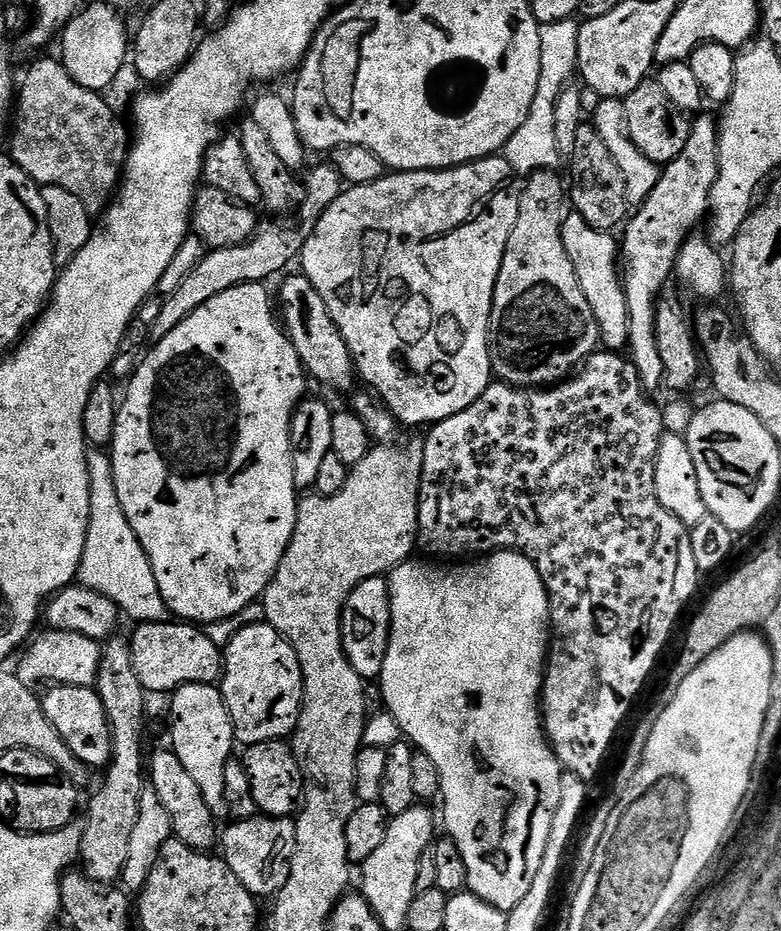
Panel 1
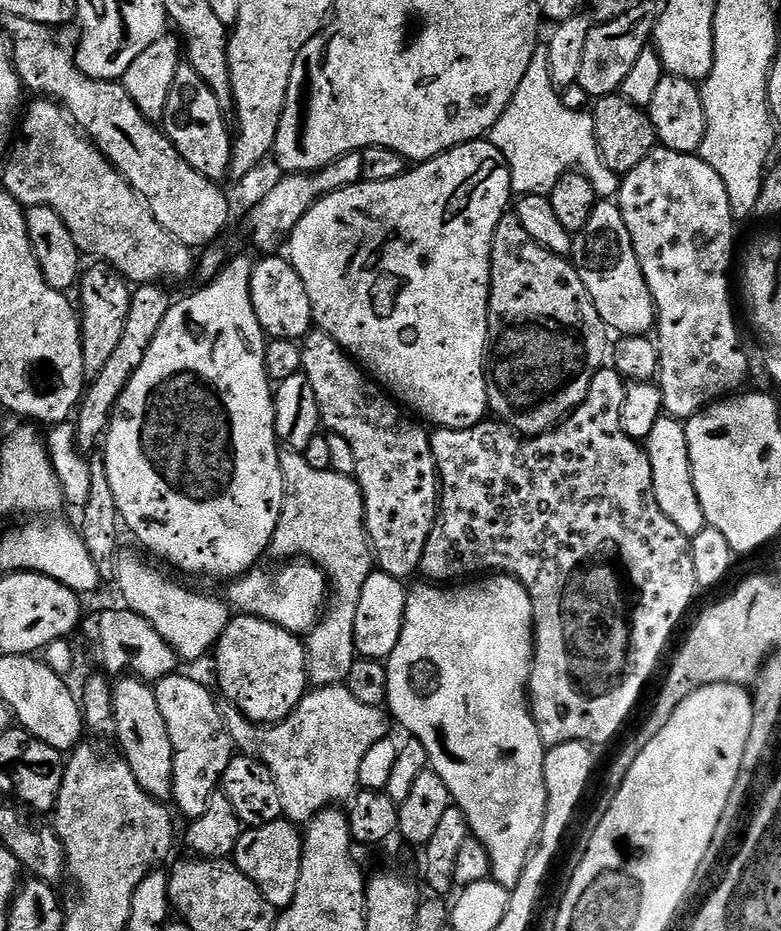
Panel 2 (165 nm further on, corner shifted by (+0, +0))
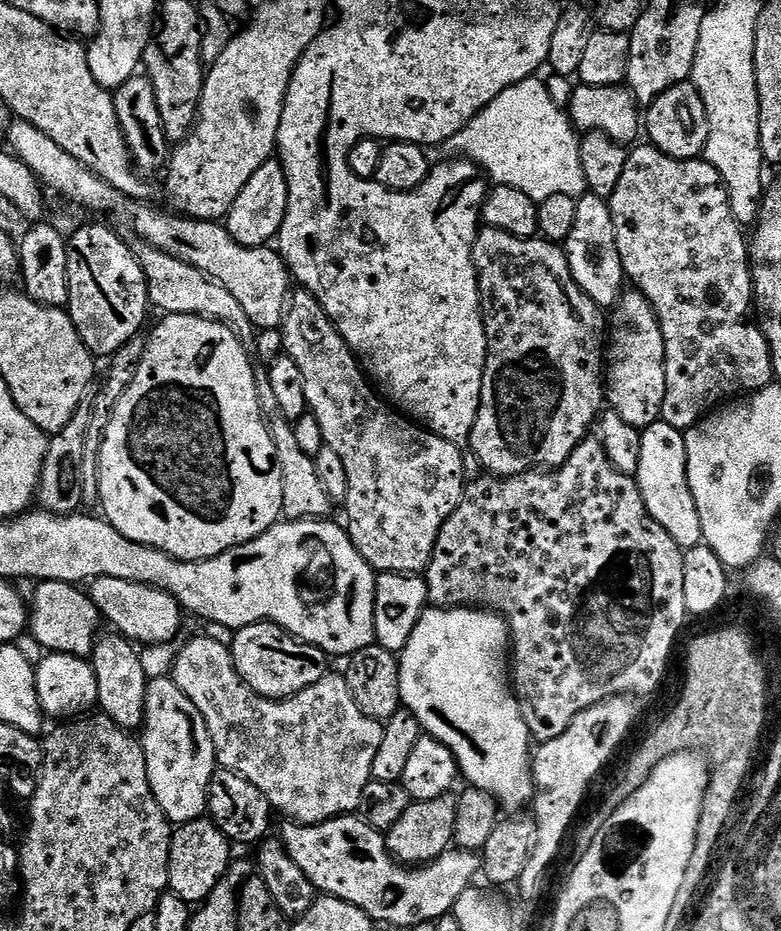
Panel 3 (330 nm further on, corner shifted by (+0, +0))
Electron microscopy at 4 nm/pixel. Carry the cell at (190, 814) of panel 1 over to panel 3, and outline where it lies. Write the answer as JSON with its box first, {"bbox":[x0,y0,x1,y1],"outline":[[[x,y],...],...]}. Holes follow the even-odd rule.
{"bbox":[90,634,149,730],"outline":[[[111,634],[101,635],[92,647],[90,663],[98,678],[98,708],[103,715],[109,716],[118,726],[136,730],[144,723],[146,690],[149,679],[140,661],[137,645],[125,636]]]}

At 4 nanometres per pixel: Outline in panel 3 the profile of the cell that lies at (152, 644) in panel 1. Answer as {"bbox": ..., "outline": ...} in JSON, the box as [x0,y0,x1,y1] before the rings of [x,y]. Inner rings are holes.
{"bbox":[28,580,102,657],"outline":[[[53,580],[39,581],[33,588],[36,589],[32,592],[32,600],[30,596],[28,628],[30,635],[42,642],[45,653],[65,652],[71,656],[91,657],[102,625],[100,611],[91,595],[83,587]]]}

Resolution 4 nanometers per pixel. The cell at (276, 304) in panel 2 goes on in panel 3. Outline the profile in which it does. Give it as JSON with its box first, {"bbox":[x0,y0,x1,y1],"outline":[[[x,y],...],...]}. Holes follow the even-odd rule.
{"bbox":[7,119,290,330],"outline":[[[13,119],[8,126],[7,147],[13,156],[17,156],[45,189],[53,188],[62,196],[78,204],[82,208],[90,208],[96,212],[105,212],[108,216],[117,216],[124,224],[129,224],[141,237],[143,243],[152,248],[170,254],[170,258],[185,260],[190,266],[202,270],[210,278],[214,278],[240,303],[246,310],[246,318],[258,330],[279,328],[284,321],[284,310],[288,306],[290,295],[290,273],[286,262],[275,247],[247,248],[229,234],[223,223],[214,220],[193,220],[175,211],[159,212],[151,208],[151,203],[132,200],[126,194],[114,190],[110,182],[98,178],[78,158],[70,158],[58,142],[46,138],[42,130],[30,126],[30,122]]]}

